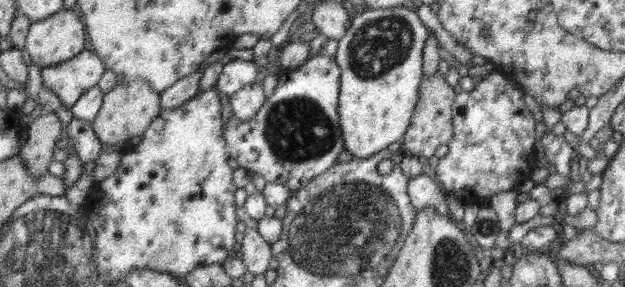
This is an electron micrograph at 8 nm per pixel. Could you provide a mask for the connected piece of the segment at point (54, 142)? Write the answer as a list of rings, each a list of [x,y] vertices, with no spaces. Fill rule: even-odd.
[[[43,111],[25,129],[28,138],[19,149],[19,156],[31,175],[42,175],[53,161],[54,149],[61,144],[64,126],[53,111]]]

